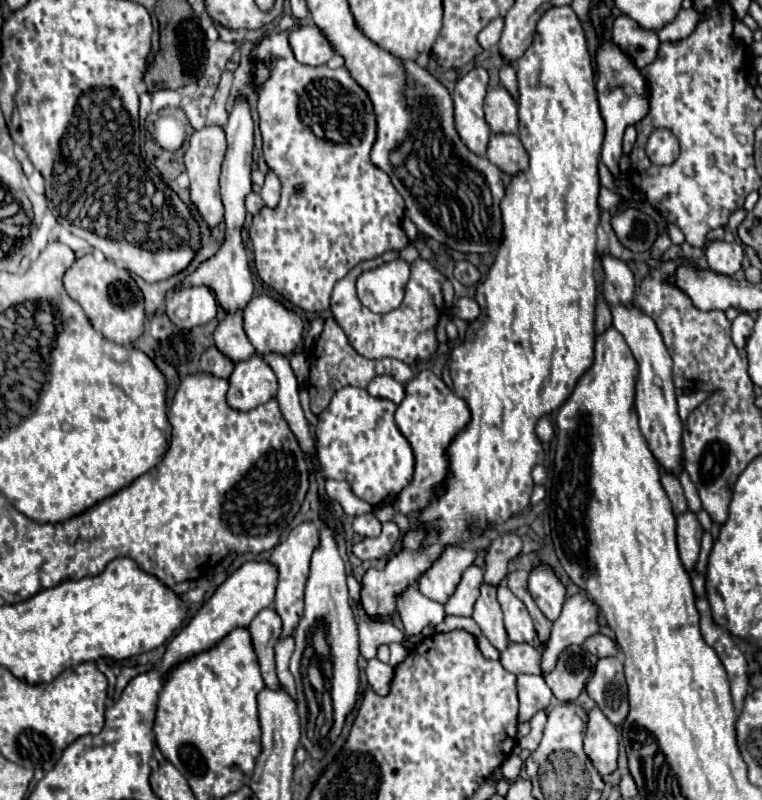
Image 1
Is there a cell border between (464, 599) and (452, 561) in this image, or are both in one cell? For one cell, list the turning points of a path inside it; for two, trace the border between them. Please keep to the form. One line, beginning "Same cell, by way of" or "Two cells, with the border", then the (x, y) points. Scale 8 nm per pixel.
Two cells, with the border (444, 605), (448, 601), (448, 598), (451, 598), (452, 594), (456, 591), (456, 588), (460, 583), (462, 574), (471, 565), (473, 565)

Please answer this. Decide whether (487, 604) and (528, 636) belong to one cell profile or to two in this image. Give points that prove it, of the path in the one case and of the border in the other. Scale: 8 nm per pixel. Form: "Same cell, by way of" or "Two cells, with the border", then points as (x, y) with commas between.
Two cells, with the border (497, 587), (497, 599), (500, 603), (500, 606), (502, 607), (503, 623), (508, 638), (510, 639), (510, 643)

